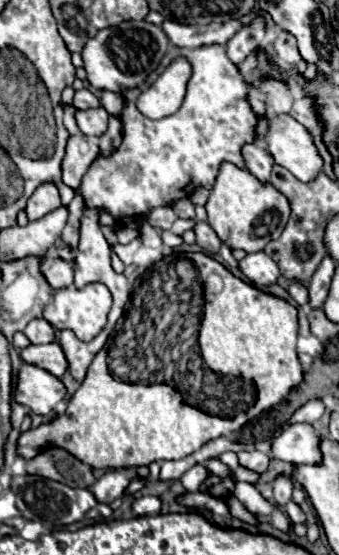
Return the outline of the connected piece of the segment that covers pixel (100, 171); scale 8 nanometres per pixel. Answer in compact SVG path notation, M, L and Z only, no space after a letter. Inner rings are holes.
M206 45L198 49L168 47L158 69L144 85L124 93L122 145L108 157L100 155L78 187L88 209L110 213L116 221L142 217L146 211L162 205L174 205L182 197L190 197L196 187L212 189L218 169L224 161L244 169L242 145L256 141L258 117L246 101L250 85L244 81L236 63L226 55L224 45ZM178 57L186 57L192 65L192 75L186 85L186 97L174 115L158 121L144 117L138 107L138 95L150 87L156 77Z

